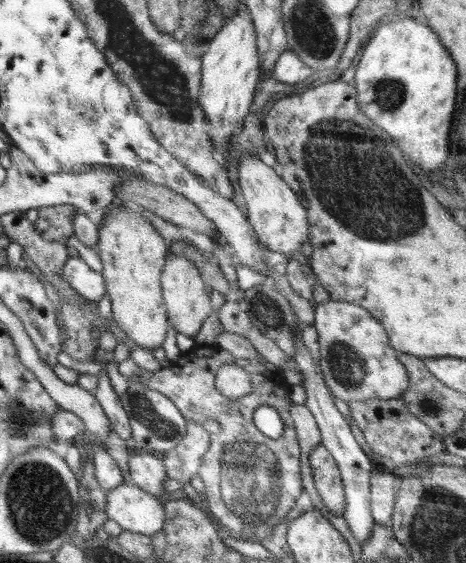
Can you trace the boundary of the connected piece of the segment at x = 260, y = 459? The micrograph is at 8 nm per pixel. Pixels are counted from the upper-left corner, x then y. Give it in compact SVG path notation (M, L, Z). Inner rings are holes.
M195 345L190 351L174 352L172 356L173 365L155 375L141 368L139 382L167 396L185 420L198 423L209 433L210 444L197 475L205 485L203 507L221 525L232 528L233 536L255 542L267 536L275 523L291 511L304 490L298 435L290 417L294 403L289 389L293 385L285 381L282 370L269 371L256 359L237 358L215 345ZM227 363L239 365L251 379L252 391L239 400L223 396L215 387L217 371ZM263 405L273 407L283 422L283 433L277 439L263 435L253 423L255 409Z

